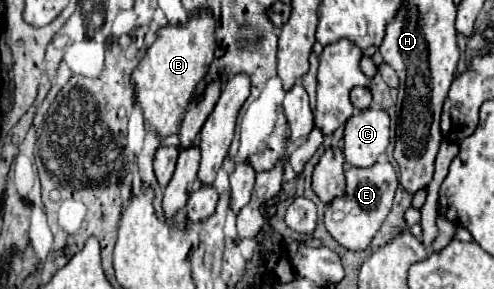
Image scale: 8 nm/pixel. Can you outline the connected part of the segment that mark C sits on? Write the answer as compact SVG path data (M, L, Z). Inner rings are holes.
M362 110L346 122L344 158L350 166L372 166L390 142L390 118L384 110Z

